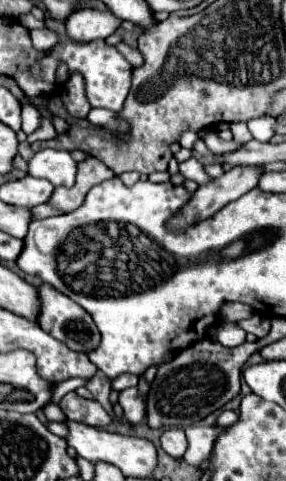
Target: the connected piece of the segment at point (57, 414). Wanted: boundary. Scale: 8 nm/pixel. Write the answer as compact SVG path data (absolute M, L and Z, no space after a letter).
M55 403L45 405L45 409L41 409L41 411L43 411L43 415L45 415L45 419L47 419L47 421L65 421L63 411L61 411L61 409L59 409L59 405L55 405Z

